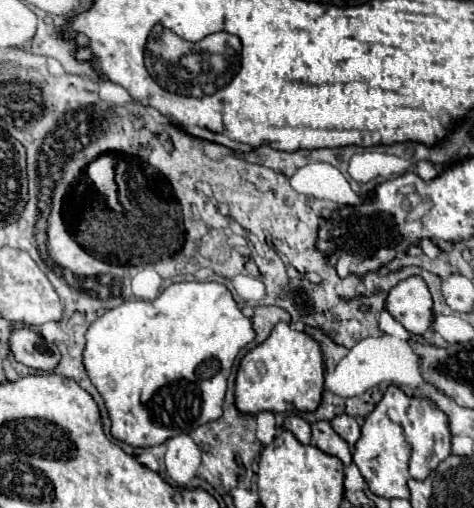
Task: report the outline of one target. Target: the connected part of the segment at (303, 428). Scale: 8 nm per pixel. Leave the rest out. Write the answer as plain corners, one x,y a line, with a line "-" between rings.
296,414
288,416
284,420
284,428
290,430
302,444
310,444
310,424
302,416
296,416

